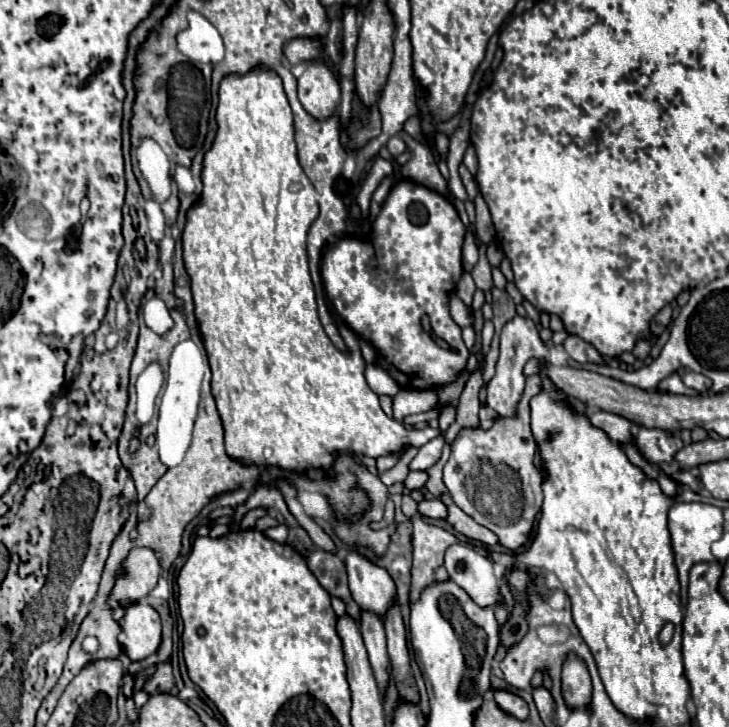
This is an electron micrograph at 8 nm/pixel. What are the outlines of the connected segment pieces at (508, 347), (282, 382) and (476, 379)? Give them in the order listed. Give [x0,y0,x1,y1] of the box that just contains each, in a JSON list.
[[485,316,548,416],[183,66,439,470],[445,364,483,442]]

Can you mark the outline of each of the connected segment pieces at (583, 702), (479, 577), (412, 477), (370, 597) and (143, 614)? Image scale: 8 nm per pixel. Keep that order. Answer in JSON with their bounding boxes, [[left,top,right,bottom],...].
[[563,656,591,710],[445,542,501,606],[405,472,427,490],[345,550,397,616],[121,602,161,660]]

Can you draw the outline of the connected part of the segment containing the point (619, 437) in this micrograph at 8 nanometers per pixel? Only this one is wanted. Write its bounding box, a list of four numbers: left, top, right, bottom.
[589,410,631,444]

